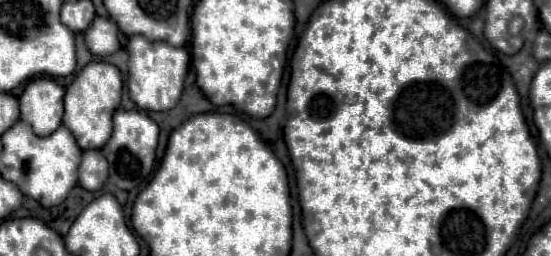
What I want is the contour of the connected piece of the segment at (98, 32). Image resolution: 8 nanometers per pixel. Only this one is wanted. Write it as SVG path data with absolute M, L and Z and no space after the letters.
M96 16L96 22L92 22L92 26L84 32L84 36L86 36L86 46L92 54L108 56L120 48L118 26L110 18Z

